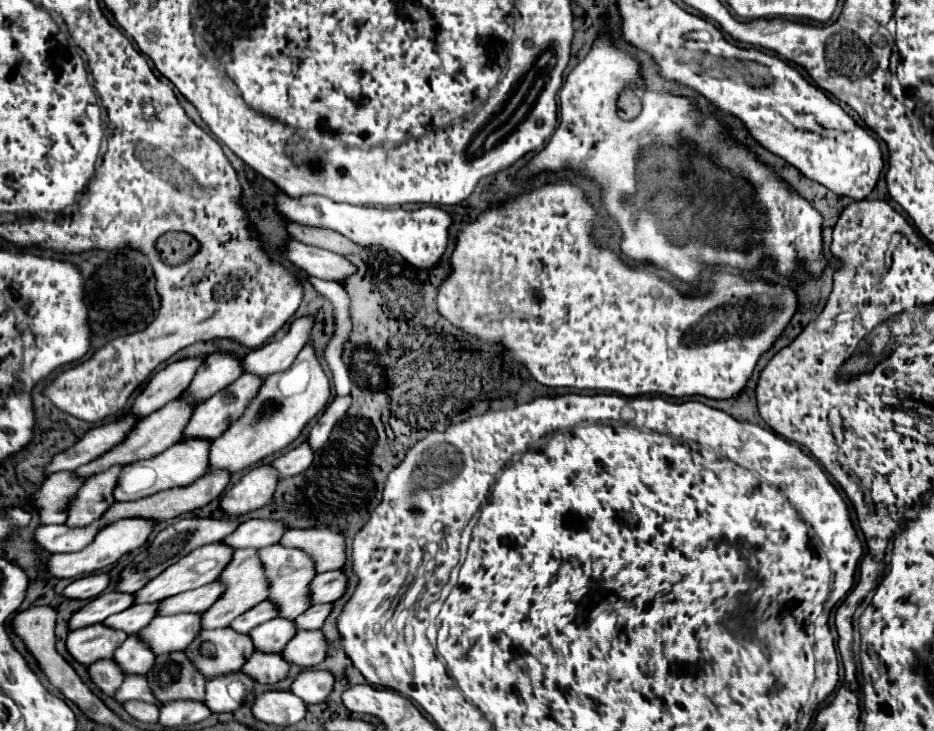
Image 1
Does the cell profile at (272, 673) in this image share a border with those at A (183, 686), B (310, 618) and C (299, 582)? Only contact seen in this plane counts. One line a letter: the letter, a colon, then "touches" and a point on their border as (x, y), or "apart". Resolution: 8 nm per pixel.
A: apart
B: apart
C: apart

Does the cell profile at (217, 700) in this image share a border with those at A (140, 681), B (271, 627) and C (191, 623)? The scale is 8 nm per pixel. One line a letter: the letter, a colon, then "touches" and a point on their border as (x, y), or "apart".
A: apart
B: apart
C: apart

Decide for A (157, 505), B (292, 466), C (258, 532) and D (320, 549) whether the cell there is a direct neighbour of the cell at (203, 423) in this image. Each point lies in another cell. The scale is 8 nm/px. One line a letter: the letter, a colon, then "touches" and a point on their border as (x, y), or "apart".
A: apart
B: apart
C: apart
D: apart

